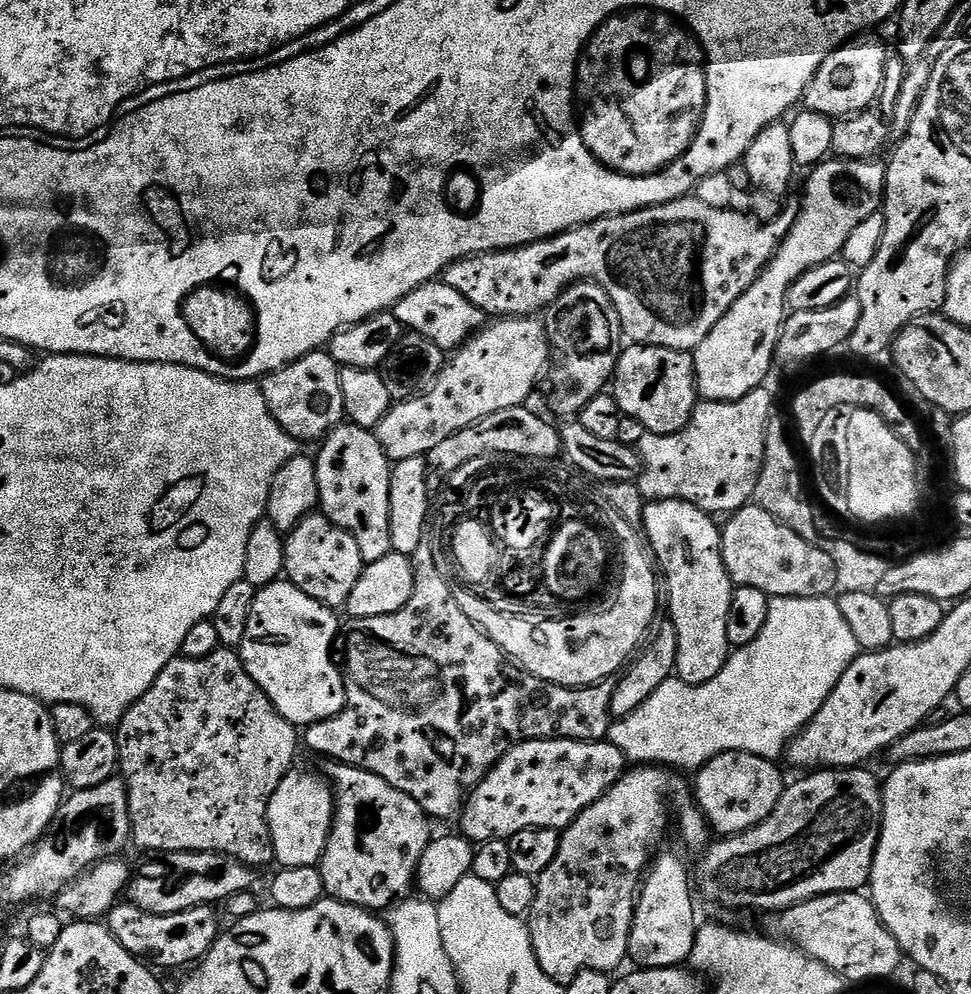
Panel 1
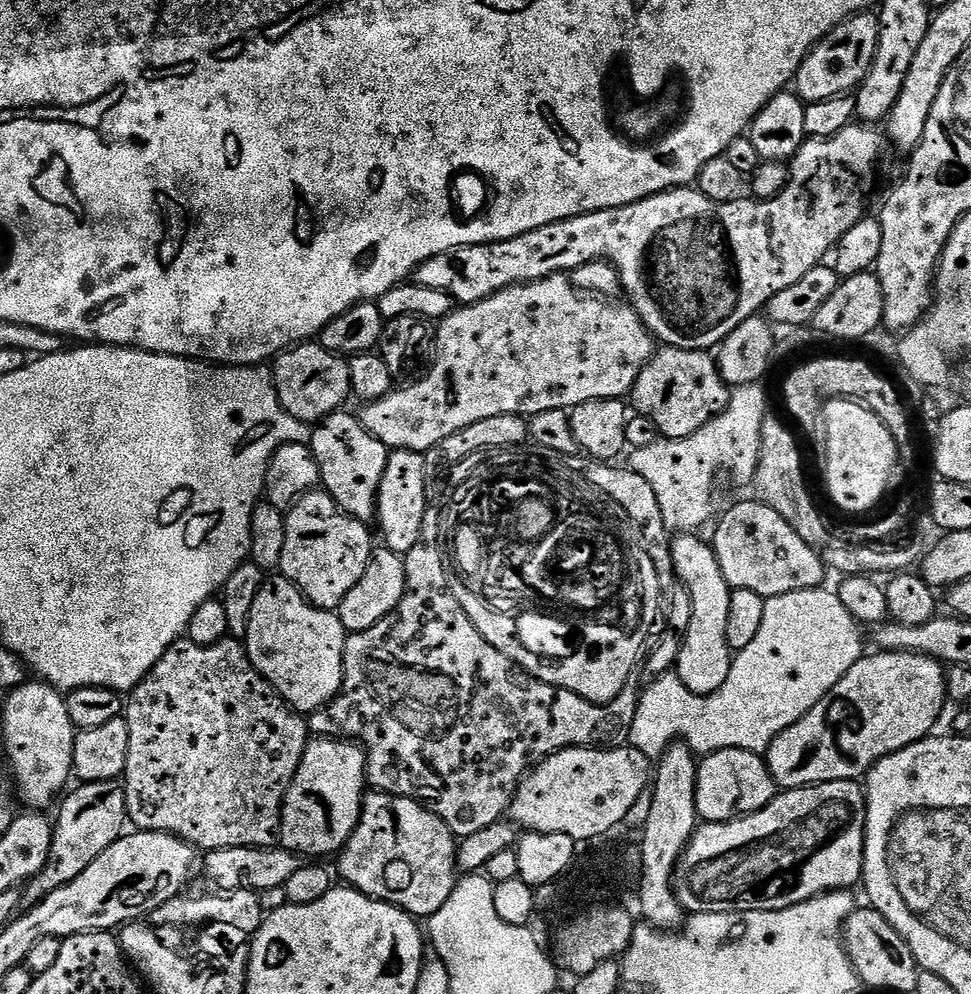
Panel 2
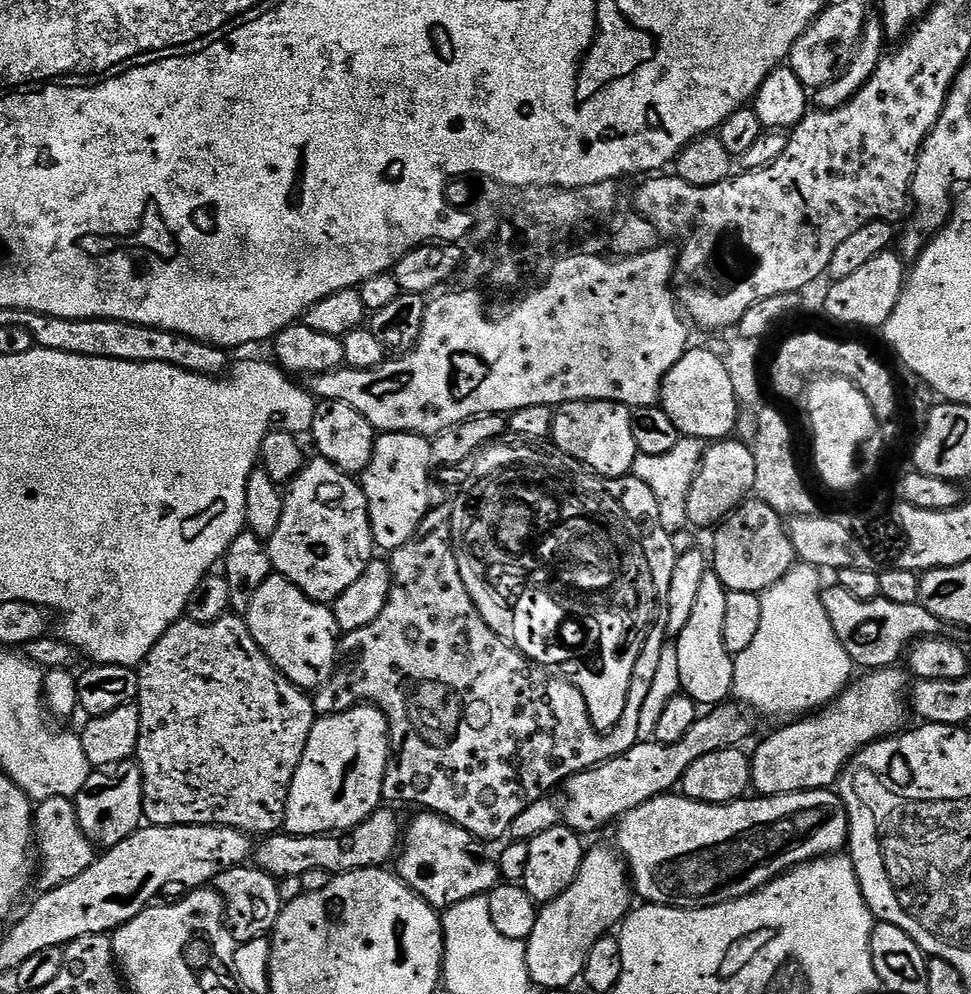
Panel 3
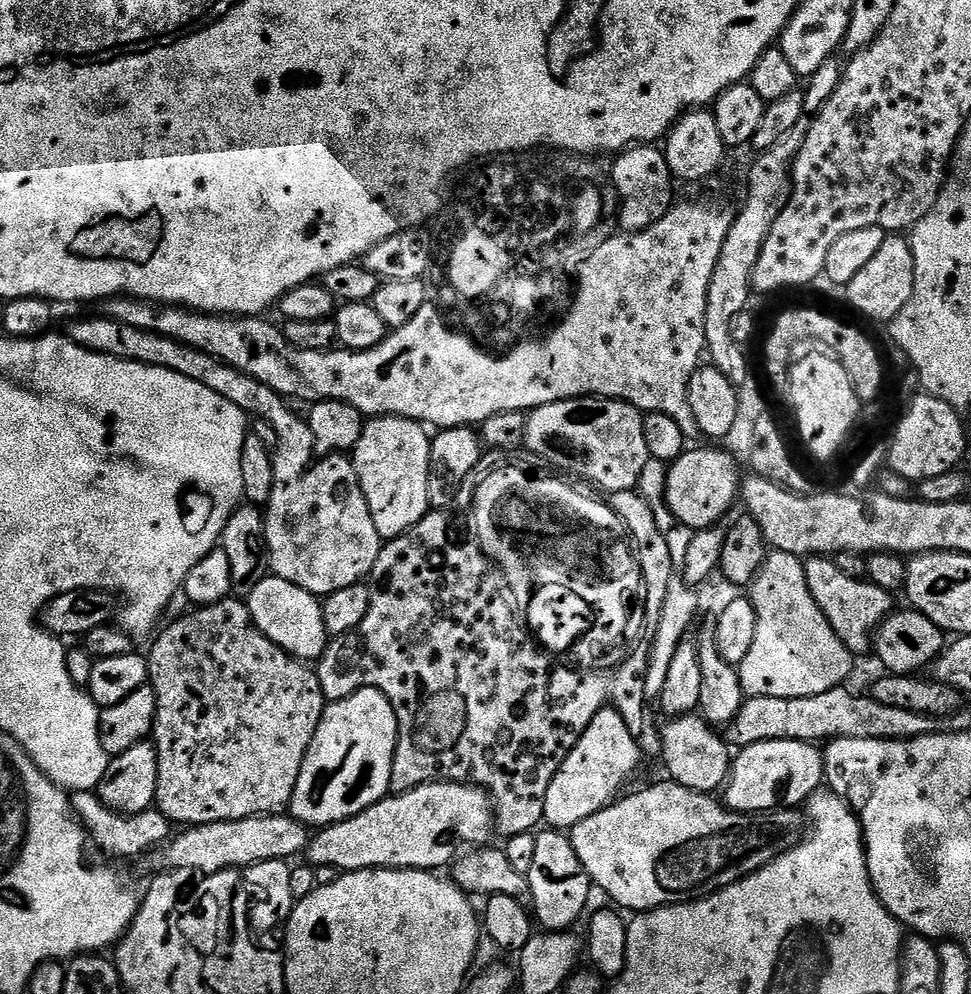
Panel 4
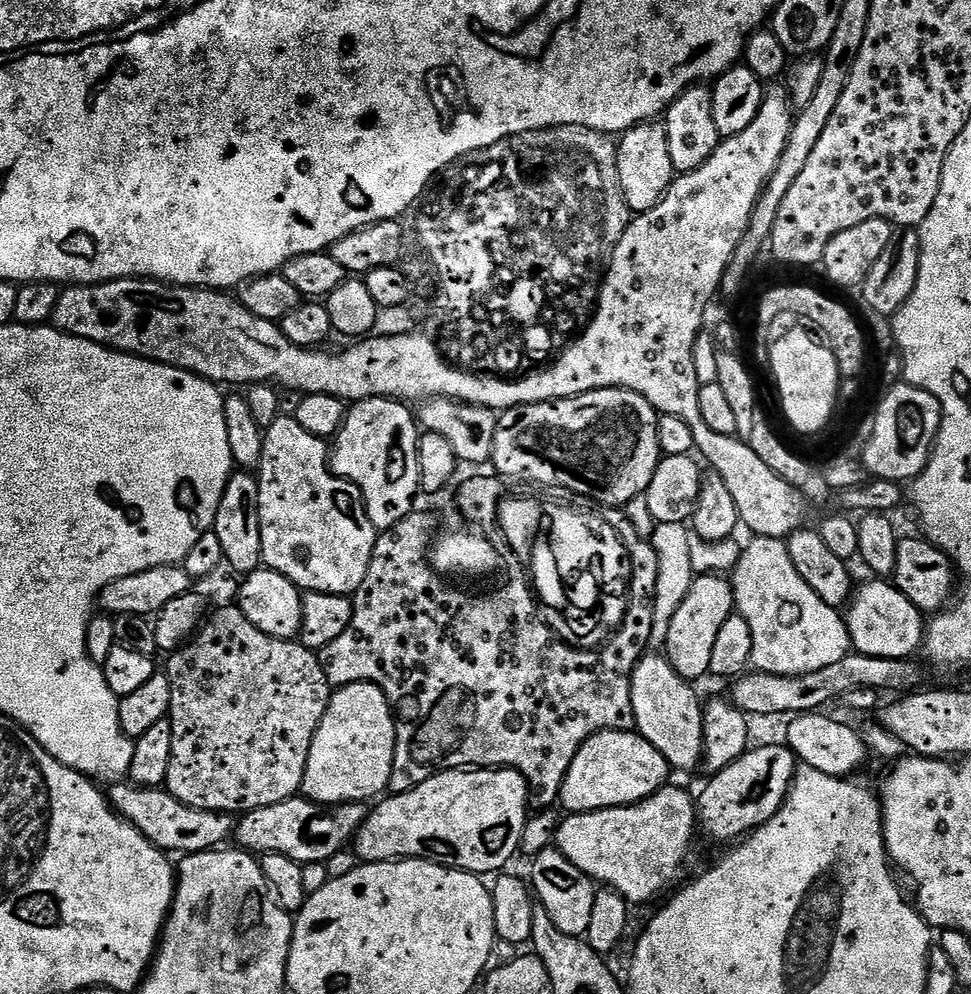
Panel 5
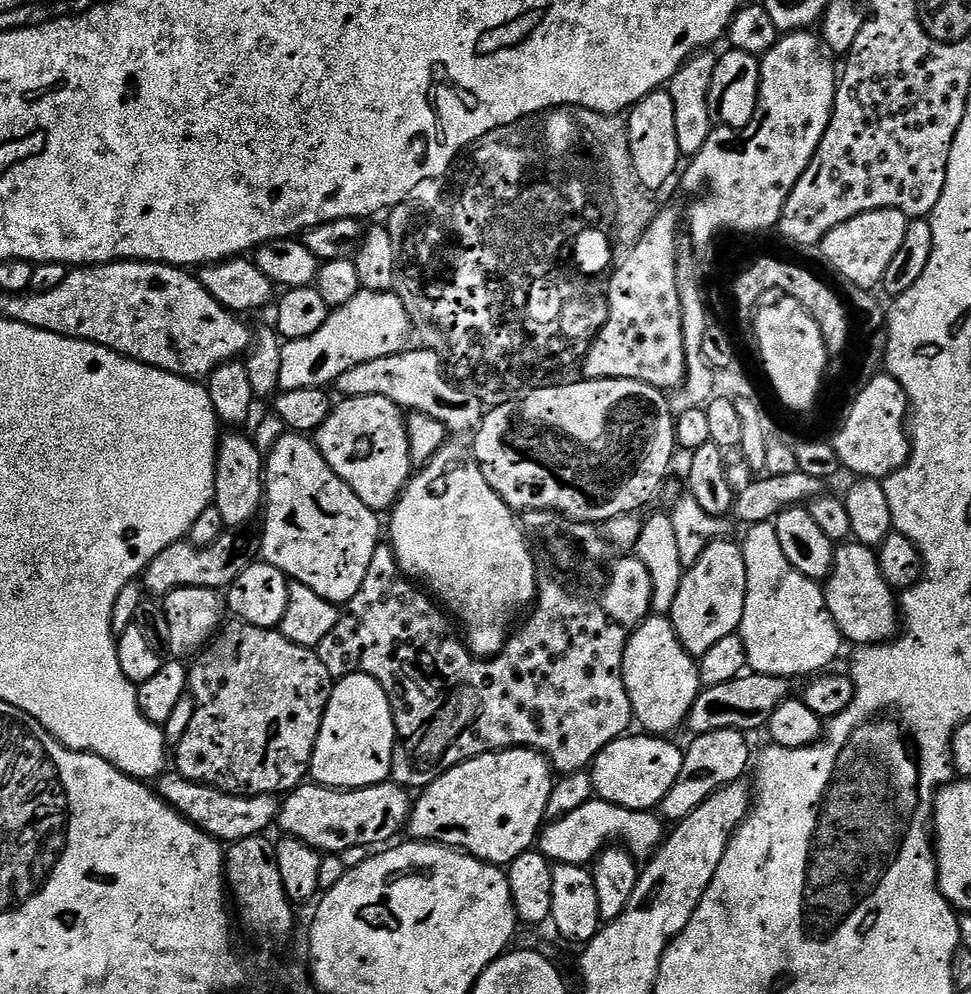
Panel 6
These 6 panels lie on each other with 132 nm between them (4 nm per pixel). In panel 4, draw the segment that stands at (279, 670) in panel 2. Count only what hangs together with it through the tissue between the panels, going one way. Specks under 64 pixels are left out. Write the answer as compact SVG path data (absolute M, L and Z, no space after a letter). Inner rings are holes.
M275 574L265 575L252 593L246 597L252 621L262 630L270 642L274 642L283 652L289 652L297 660L319 661L330 639L324 625L324 609L321 601L312 593L299 588L294 582L286 582Z

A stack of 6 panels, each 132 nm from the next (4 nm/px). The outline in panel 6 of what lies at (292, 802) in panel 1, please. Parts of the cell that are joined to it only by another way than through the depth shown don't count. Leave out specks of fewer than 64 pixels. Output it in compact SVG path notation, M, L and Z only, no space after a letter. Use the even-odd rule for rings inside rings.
M364 672L341 676L332 685L332 693L322 718L318 742L314 746L310 776L317 784L328 788L365 788L383 784L392 774L392 751L396 748L396 723L392 717L392 704L382 686Z

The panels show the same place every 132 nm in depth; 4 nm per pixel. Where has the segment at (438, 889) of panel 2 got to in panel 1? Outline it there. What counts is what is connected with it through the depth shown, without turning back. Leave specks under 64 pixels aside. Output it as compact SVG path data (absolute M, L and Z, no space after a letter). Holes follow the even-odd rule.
M339 762L331 767L330 783L334 789L332 833L328 836L324 857L318 865L325 893L333 900L356 904L360 908L387 910L405 899L411 888L413 891L420 859L428 843L434 839L434 831L428 825L430 817L417 800L378 778L378 774Z

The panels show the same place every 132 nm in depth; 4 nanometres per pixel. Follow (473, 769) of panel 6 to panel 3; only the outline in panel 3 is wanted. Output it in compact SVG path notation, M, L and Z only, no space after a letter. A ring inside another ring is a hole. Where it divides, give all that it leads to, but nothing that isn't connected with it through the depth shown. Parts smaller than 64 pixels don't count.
M377 810L368 819L339 834L322 836L289 836L268 834L255 845L254 864L275 878L306 874L310 870L326 870L333 874L353 872L363 868L378 868L397 855L402 840L402 820L392 812Z

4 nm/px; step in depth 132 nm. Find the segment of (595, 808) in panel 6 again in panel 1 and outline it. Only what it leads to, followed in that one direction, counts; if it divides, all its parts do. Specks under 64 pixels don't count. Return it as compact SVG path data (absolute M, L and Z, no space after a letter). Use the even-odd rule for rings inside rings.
M864 766L854 768L842 768L839 770L816 770L811 774L804 774L801 780L796 780L785 787L782 798L778 802L778 806L774 806L774 810L765 818L758 826L754 826L750 830L741 832L739 836L729 836L720 838L709 843L704 856L700 860L700 888L698 884L698 892L705 896L708 900L713 900L716 904L721 904L724 908L761 908L764 912L783 913L785 908L792 908L796 904L801 904L807 900L813 900L816 896L825 896L826 894L834 894L835 892L854 892L864 887L872 879L872 863L874 862L874 854L876 847L880 841L880 827L882 826L882 818L884 817L884 793L882 791L881 781L876 781L876 776Z

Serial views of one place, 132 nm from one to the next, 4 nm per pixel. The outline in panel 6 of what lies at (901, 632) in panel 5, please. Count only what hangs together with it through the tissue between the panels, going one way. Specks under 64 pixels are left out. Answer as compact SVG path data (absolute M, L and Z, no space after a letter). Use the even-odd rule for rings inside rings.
M844 542L835 549L835 554L832 574L823 585L823 589L828 613L834 618L841 637L845 641L853 640L853 645L856 646L876 646L881 642L891 641L898 632L898 600L882 574L877 553L864 544Z

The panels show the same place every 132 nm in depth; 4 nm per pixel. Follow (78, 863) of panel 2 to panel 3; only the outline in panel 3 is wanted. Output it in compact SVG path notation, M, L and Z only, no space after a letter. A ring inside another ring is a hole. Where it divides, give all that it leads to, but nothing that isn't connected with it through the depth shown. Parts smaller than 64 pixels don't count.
M135 759L114 762L114 766L97 768L86 778L86 786L74 797L78 822L86 838L101 849L113 848L118 842L139 832L144 819L144 779Z

